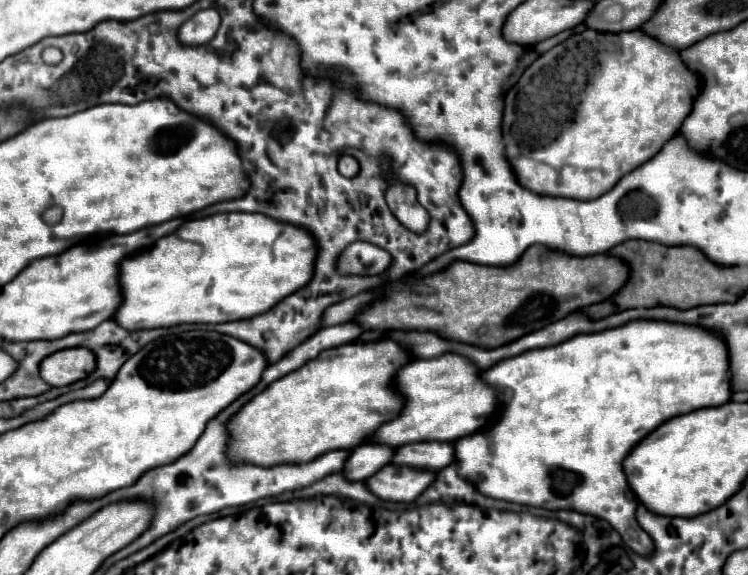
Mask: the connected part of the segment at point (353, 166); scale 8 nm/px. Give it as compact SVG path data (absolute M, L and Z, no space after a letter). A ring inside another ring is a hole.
M342 156L340 158L340 162L338 162L338 170L340 170L340 174L342 176L346 176L346 178L352 178L352 176L356 176L358 174L358 162L352 158L352 156Z

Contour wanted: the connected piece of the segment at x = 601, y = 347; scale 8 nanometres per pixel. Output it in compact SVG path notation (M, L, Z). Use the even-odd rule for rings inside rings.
M634 320L634 322L628 322L624 326L602 330L602 332L596 332L596 334L578 334L578 336L572 336L570 340L556 344L556 346L550 346L550 348L528 350L520 356L502 360L502 362L498 362L496 366L492 366L490 370L484 372L486 382L492 384L494 388L498 388L498 398L504 406L504 412L502 412L500 420L494 426L490 426L490 430L476 432L476 434L466 436L466 438L456 442L456 462L462 466L462 476L470 482L476 482L476 488L490 498L518 502L518 504L526 504L526 506L540 506L540 508L546 508L546 510L576 510L576 512L598 516L598 518L602 518L602 520L606 520L614 526L614 530L622 536L622 540L628 548L632 548L636 554L646 556L654 550L654 542L636 522L636 508L638 508L640 502L638 502L636 494L632 492L632 488L626 480L624 460L646 434L654 432L666 420L670 420L678 414L694 412L698 408L706 408L706 406L710 408L710 406L726 404L732 396L730 366L728 364L730 362L728 362L726 340L720 332L698 328L698 326L688 326L688 324L670 324L670 322L664 322L664 320Z

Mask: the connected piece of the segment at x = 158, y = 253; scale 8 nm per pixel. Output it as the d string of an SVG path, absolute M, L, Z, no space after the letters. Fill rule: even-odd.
M214 214L198 220L188 220L178 228L178 232L168 234L160 238L152 248L144 250L142 254L130 256L122 262L122 274L120 274L120 286L122 286L122 296L124 302L118 308L114 320L126 328L126 330L142 330L142 328L168 328L176 324L222 324L230 320L242 320L250 316L258 316L262 312L268 312L274 308L278 300L284 300L290 296L290 292L296 292L298 288L304 288L310 282L310 276L314 274L314 258L318 254L318 244L314 244L314 236L304 232L304 228L298 228L294 224L282 224L278 220L270 220L270 216L262 214Z

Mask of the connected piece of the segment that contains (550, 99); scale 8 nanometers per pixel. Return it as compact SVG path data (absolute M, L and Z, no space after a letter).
M592 28L582 30L580 34L570 36L562 44L554 46L546 54L538 56L518 78L518 82L508 90L506 94L506 106L504 106L504 120L502 120L502 134L506 142L506 158L510 160L514 172L518 172L518 180L522 186L548 196L566 196L566 198L578 198L578 200L592 200L608 192L624 174L632 172L640 164L648 162L652 156L660 152L660 148L678 134L678 128L682 126L682 120L686 120L686 112L690 112L690 104L694 104L694 92L698 92L698 76L690 72L690 66L682 60L682 50L666 48L666 44L658 44L658 40L650 40L644 32L630 30L630 32L598 32Z

